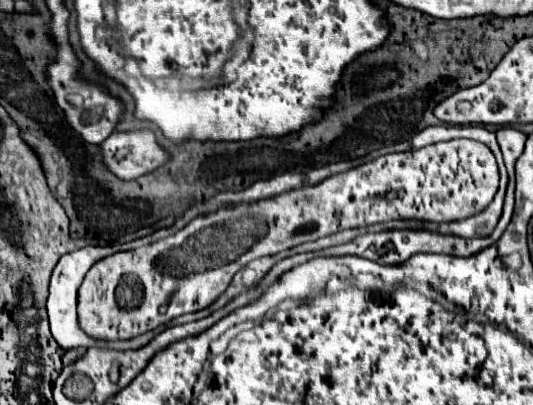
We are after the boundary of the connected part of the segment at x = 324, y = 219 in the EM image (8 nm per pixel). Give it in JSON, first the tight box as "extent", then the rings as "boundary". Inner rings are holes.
{"extent":[47,125,507,351],"boundary":[[[431,125],[431,127],[425,127],[423,131],[419,131],[417,137],[411,141],[411,145],[417,151],[389,153],[389,155],[377,157],[377,159],[373,159],[365,165],[359,165],[355,169],[349,169],[349,171],[343,171],[341,163],[333,163],[333,165],[315,169],[309,173],[307,183],[313,185],[313,183],[319,183],[325,179],[323,183],[319,183],[315,187],[297,189],[299,177],[295,177],[293,173],[285,173],[285,175],[279,175],[273,179],[261,179],[261,181],[253,183],[251,187],[247,187],[245,191],[219,193],[215,197],[215,203],[227,205],[227,207],[221,207],[215,213],[193,219],[181,231],[177,231],[181,227],[181,223],[179,225],[175,223],[173,227],[159,229],[153,235],[133,242],[105,245],[105,247],[89,245],[89,247],[75,249],[75,251],[63,255],[59,259],[57,267],[53,269],[51,285],[49,285],[49,299],[47,299],[47,313],[49,313],[53,339],[59,343],[61,349],[73,349],[73,347],[85,347],[85,349],[97,347],[97,349],[115,349],[115,351],[141,349],[147,341],[151,341],[151,337],[157,337],[159,331],[167,329],[167,325],[163,325],[163,323],[169,323],[171,319],[175,319],[179,315],[195,313],[195,311],[201,311],[207,305],[211,305],[219,297],[219,293],[223,293],[227,289],[227,285],[231,283],[235,273],[239,269],[243,269],[253,259],[287,251],[295,245],[321,239],[329,233],[337,233],[337,231],[353,229],[353,227],[367,227],[373,223],[385,223],[385,221],[393,221],[393,219],[421,219],[421,221],[435,221],[435,223],[463,221],[467,217],[481,213],[493,201],[499,187],[499,169],[501,169],[501,185],[507,187],[507,171],[505,171],[505,163],[503,163],[503,155],[501,155],[497,137],[493,131],[489,131],[485,127],[479,127],[479,125],[465,125],[465,127]],[[333,205],[335,205],[335,231],[331,231],[333,229],[333,225],[331,225]]]}

